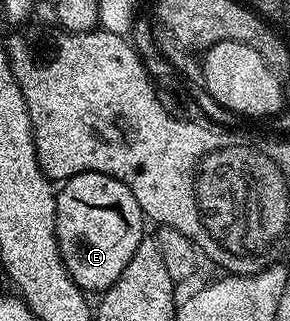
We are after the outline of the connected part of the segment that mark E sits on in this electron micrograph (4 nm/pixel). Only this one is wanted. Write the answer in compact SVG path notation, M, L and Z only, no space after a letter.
M86 172L67 179L56 195L56 243L66 272L85 292L103 292L122 276L130 256L146 237L146 219L134 192L109 174Z

